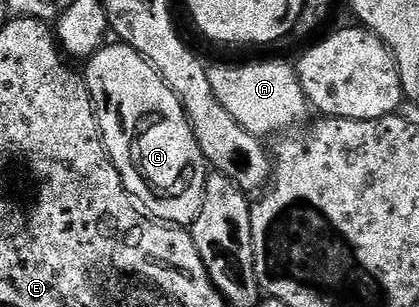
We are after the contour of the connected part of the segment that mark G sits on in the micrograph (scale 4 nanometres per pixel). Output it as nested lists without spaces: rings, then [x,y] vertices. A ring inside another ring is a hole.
[[[123,42],[115,43],[105,43],[87,57],[88,69],[82,72],[88,81],[92,105],[96,108],[96,121],[100,127],[100,136],[104,139],[104,149],[118,170],[125,190],[149,217],[173,226],[191,226],[194,218],[198,218],[198,210],[202,206],[204,183],[210,173],[208,161],[170,86],[166,86],[164,79],[134,49]]]

